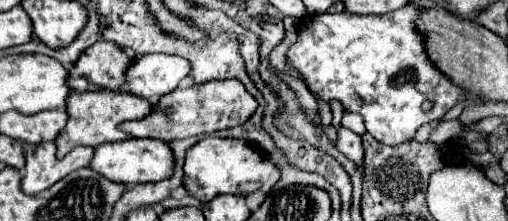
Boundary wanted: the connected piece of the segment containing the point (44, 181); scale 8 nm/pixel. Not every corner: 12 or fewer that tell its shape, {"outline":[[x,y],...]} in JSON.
{"outline":[[55,143],[23,145],[23,193],[37,195],[87,167],[93,147],[63,159]]}

